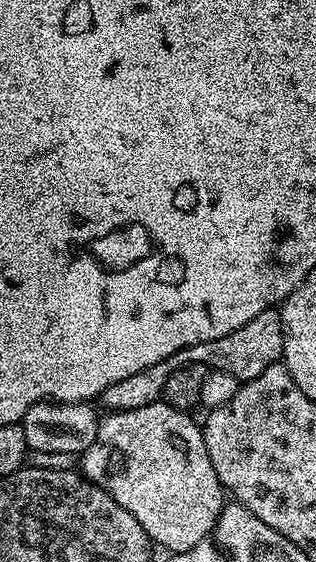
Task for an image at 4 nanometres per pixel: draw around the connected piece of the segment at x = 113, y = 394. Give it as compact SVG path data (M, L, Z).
M279 309L258 312L250 324L242 324L242 328L234 328L234 332L226 332L226 336L218 336L218 340L206 340L202 344L194 344L185 350L174 352L174 356L166 356L158 364L150 364L150 368L142 368L142 372L134 372L134 376L126 376L126 380L118 380L118 384L110 384L102 395L104 410L119 412L121 410L137 410L146 408L152 402L161 401L166 379L170 372L178 372L178 368L186 368L186 364L202 364L209 370L226 372L234 376L240 383L254 380L266 372L266 368L277 365L284 356L284 329Z

